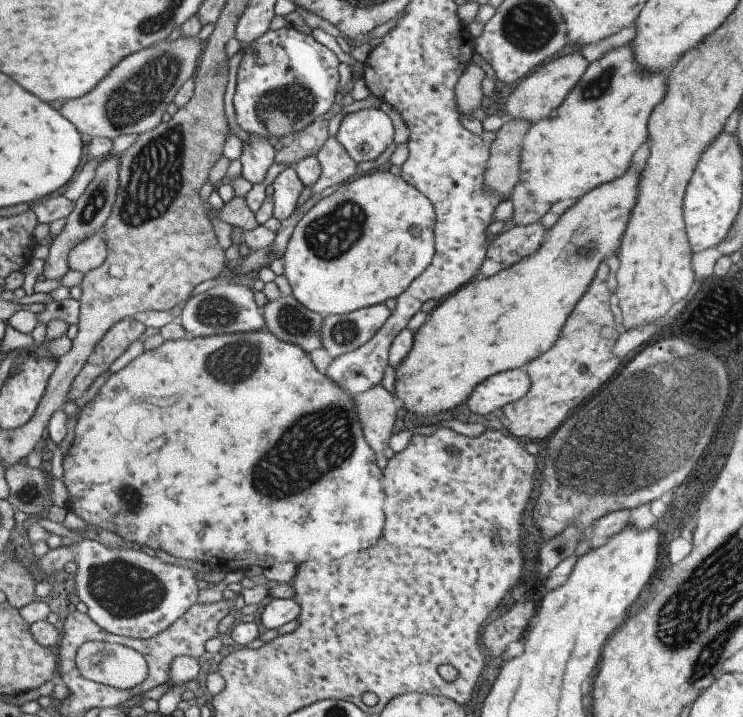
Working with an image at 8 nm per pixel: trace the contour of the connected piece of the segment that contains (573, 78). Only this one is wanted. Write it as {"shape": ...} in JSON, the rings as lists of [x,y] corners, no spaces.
{"shape":[[[573,52],[573,54],[565,54],[559,56],[551,62],[545,62],[541,68],[537,68],[529,78],[525,78],[515,92],[509,96],[507,104],[505,104],[505,120],[527,120],[531,124],[537,124],[541,118],[547,118],[557,106],[561,106],[561,102],[565,100],[565,96],[571,92],[571,88],[579,82],[579,78],[583,76],[583,72],[587,70],[589,62],[581,56],[581,52]]]}

